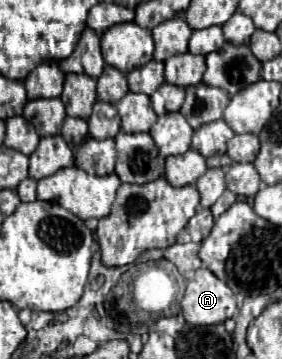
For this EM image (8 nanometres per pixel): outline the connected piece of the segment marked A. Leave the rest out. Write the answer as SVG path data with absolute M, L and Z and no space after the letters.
M199 268L187 282L181 312L193 326L211 326L233 318L237 314L237 302L225 282L221 282L211 270Z

